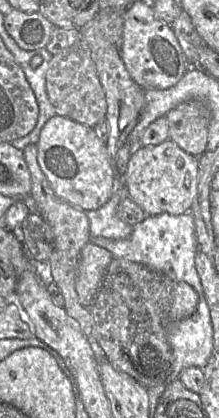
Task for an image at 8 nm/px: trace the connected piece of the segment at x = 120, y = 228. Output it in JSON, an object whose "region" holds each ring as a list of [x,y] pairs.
{"region":[[[119,176],[119,189],[116,189],[116,182],[115,182],[115,190],[111,198],[100,208],[85,212],[86,216],[89,219],[89,229],[90,229],[91,237],[103,237],[107,239],[121,240],[130,236],[133,230],[133,226],[125,223],[119,218],[117,213],[119,203],[120,203],[120,176]]]}

